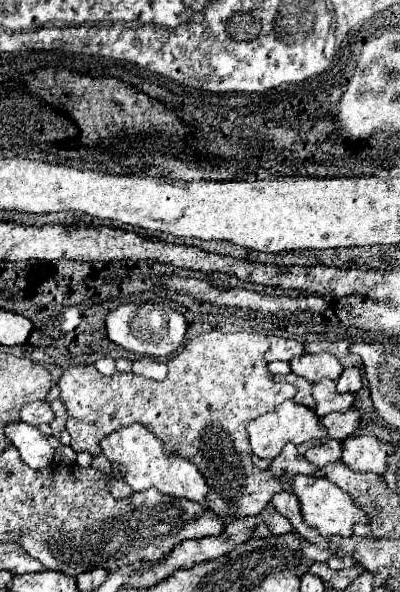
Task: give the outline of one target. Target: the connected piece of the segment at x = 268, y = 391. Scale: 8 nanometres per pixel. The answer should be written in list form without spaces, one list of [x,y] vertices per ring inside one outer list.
[[[210,331],[210,333],[204,333],[204,335],[196,337],[196,339],[192,339],[180,353],[176,353],[174,357],[168,359],[168,377],[166,377],[164,381],[152,381],[152,379],[140,377],[140,375],[136,375],[136,373],[114,373],[112,377],[104,377],[104,375],[100,375],[100,373],[96,371],[94,365],[70,367],[70,369],[66,369],[66,371],[62,373],[60,385],[58,385],[58,387],[60,387],[60,401],[64,403],[64,407],[66,407],[68,415],[70,415],[70,417],[68,417],[68,423],[66,423],[66,429],[68,429],[70,437],[72,437],[70,447],[72,447],[76,453],[86,451],[86,453],[90,453],[90,455],[98,455],[98,453],[100,453],[100,439],[102,439],[104,435],[108,435],[108,433],[112,433],[112,431],[124,427],[124,425],[142,423],[148,431],[156,433],[156,437],[160,437],[160,439],[164,441],[166,449],[170,449],[172,453],[178,453],[180,457],[184,457],[184,459],[188,459],[188,461],[192,461],[192,463],[200,469],[200,473],[204,475],[204,479],[206,479],[206,483],[208,483],[208,489],[210,489],[210,491],[208,491],[208,497],[206,497],[206,505],[208,505],[208,509],[210,509],[212,513],[216,513],[216,515],[222,517],[222,519],[226,519],[226,517],[248,517],[248,515],[256,515],[256,513],[260,513],[260,511],[270,503],[270,499],[272,499],[274,493],[282,491],[282,485],[280,485],[280,481],[278,481],[270,471],[264,471],[264,469],[254,467],[254,463],[252,463],[252,459],[250,459],[250,457],[252,457],[252,449],[250,449],[248,435],[246,435],[246,423],[252,421],[252,419],[256,419],[256,417],[262,415],[262,413],[272,411],[272,409],[278,407],[282,401],[292,399],[292,397],[296,395],[296,387],[294,387],[294,385],[276,383],[276,381],[272,379],[272,375],[270,375],[270,371],[268,371],[268,365],[266,365],[266,361],[264,361],[266,349],[268,349],[268,337],[266,337],[264,333],[258,333],[258,335],[256,335],[256,333],[220,333],[220,331]]]

